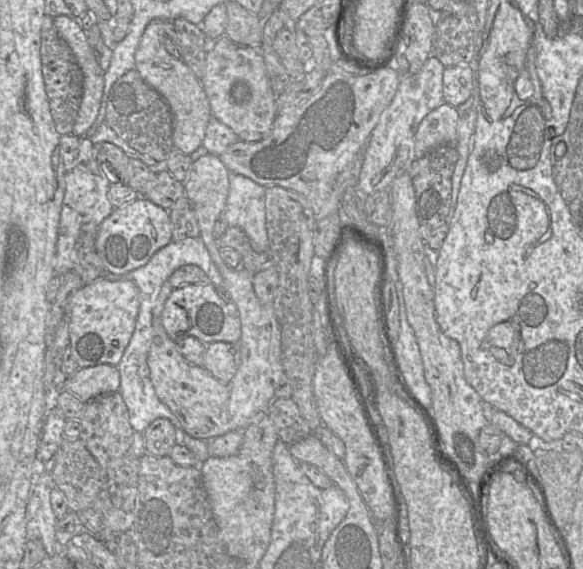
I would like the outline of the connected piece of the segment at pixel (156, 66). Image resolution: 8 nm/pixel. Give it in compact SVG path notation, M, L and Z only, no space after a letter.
M153 20L145 28L135 52L135 70L168 103L173 116L173 145L190 155L202 145L212 115L200 79L182 60L173 58L164 48L166 23Z

